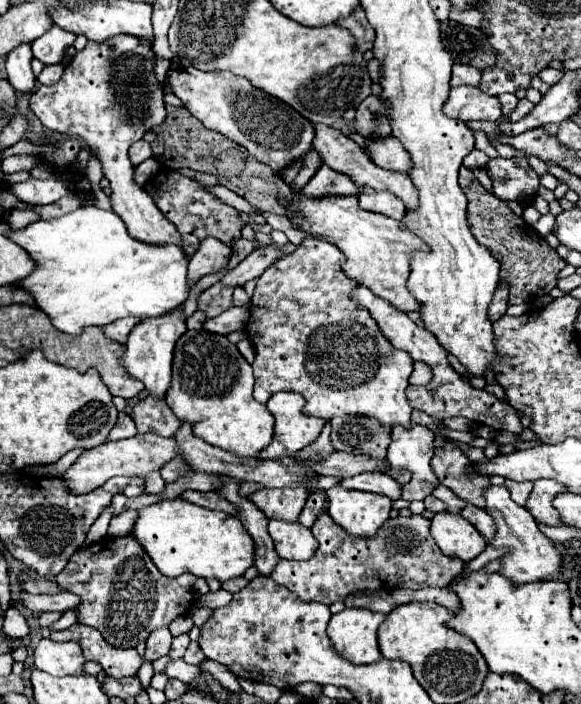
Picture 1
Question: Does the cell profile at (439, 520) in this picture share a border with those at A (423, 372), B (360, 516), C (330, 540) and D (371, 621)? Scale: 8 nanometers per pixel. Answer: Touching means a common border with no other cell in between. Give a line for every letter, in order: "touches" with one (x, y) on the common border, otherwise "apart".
A: apart
B: apart
C: touches (441, 549)
D: apart

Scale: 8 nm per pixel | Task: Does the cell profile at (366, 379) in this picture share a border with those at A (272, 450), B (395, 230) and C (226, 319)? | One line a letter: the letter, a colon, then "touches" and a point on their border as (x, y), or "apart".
A: touches (303, 406)
B: touches (343, 255)
C: touches (248, 318)

